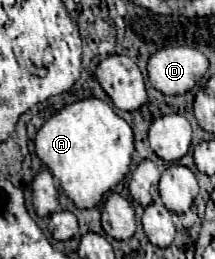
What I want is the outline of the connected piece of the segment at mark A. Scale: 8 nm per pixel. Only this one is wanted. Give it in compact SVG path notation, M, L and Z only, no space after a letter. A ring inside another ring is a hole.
M84 98L50 116L36 134L36 156L60 182L62 192L78 208L94 208L130 172L134 134L130 124L120 118L100 98Z

